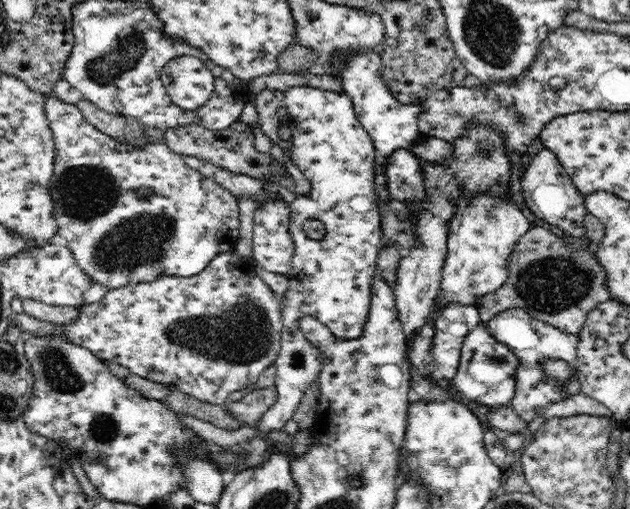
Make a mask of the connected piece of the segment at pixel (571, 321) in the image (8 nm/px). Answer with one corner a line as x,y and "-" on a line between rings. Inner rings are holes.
531,228
525,236
521,236
508,262
509,274
503,286
493,293
484,294
481,303
475,307
483,323
487,324
504,310
518,308
539,321
577,334
586,320
586,314
611,296
607,269
601,259
595,258
587,248
575,250
571,244
567,246
563,238
543,228
-
597,268
601,268
601,276
591,276

